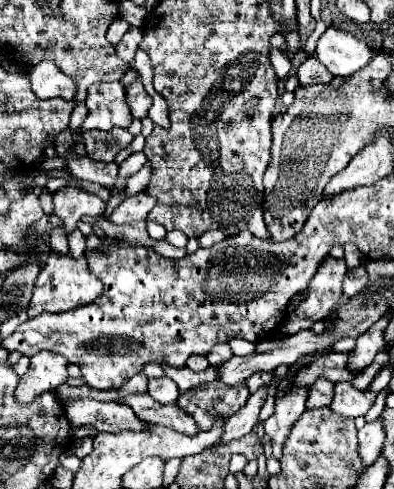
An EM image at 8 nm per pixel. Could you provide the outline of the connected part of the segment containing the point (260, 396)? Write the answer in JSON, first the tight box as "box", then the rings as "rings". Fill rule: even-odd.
{"box":[217,389,267,443],"rings":[[[259,389],[257,393],[251,393],[251,397],[247,399],[247,405],[241,407],[235,415],[231,415],[225,425],[223,425],[223,435],[217,443],[229,443],[233,439],[239,439],[243,435],[247,435],[251,431],[251,427],[259,421],[259,411],[265,403],[267,397],[267,389]]]}

